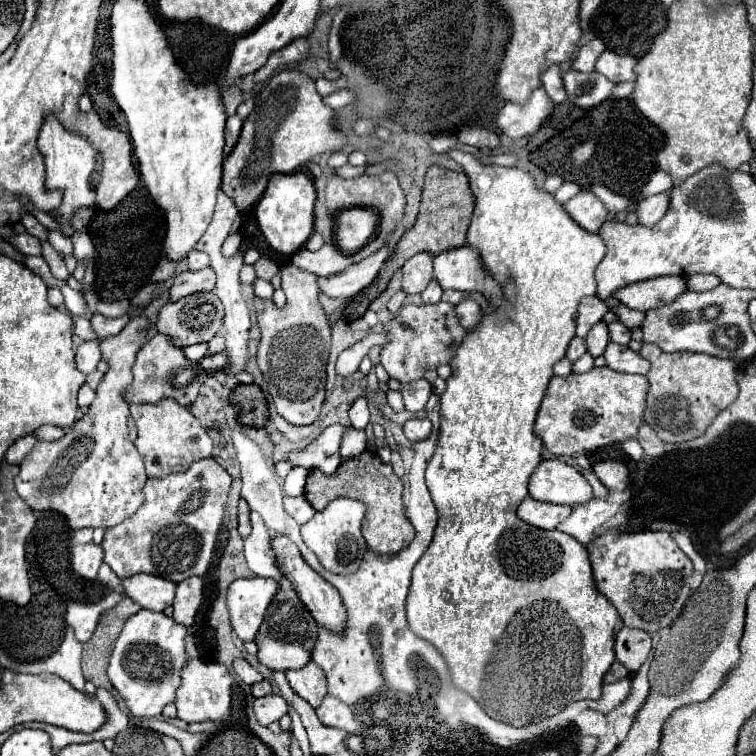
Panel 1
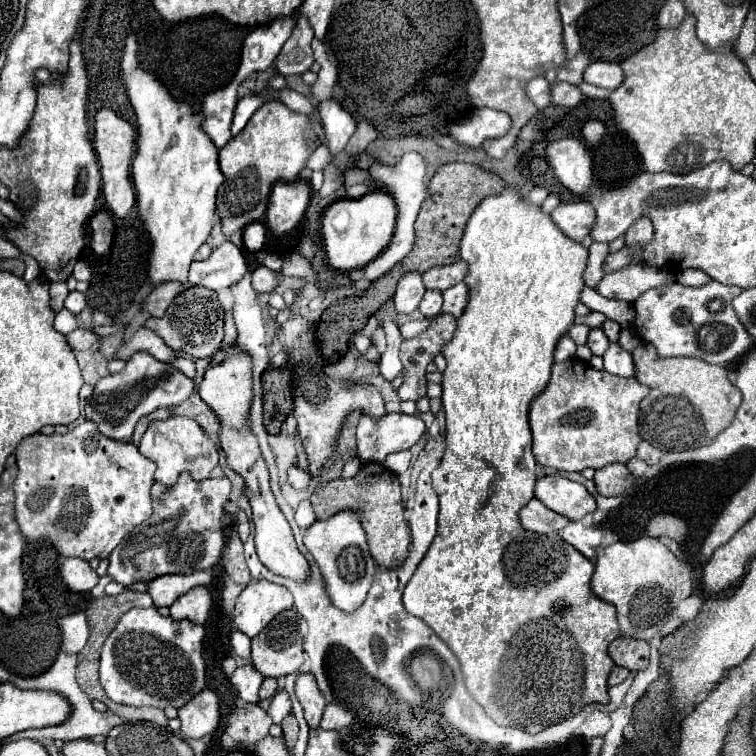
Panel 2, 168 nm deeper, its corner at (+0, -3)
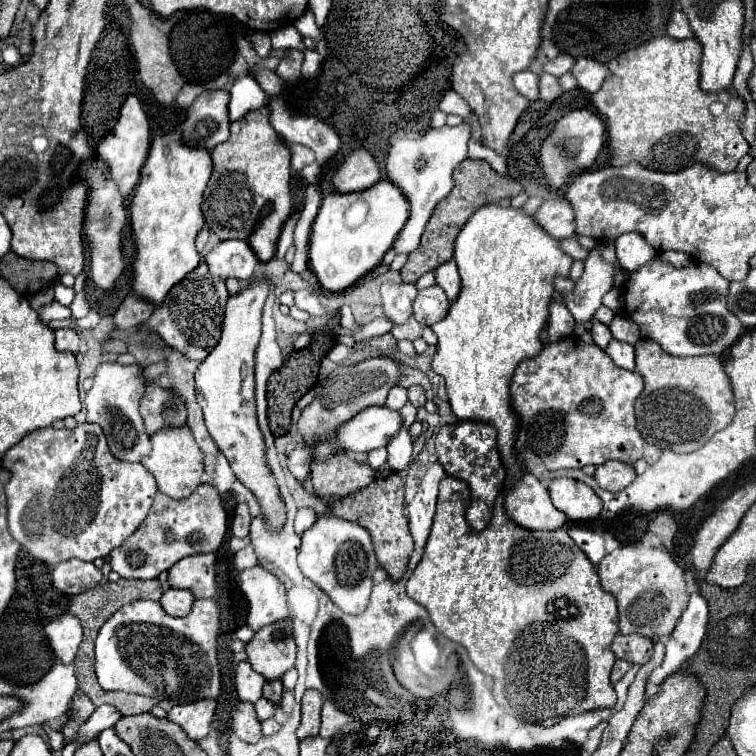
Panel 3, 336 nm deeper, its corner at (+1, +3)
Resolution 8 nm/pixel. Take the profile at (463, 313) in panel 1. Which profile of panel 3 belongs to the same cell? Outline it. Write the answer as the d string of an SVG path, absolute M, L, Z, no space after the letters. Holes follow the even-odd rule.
M449 260L449 262L445 262L443 266L439 266L439 268L435 270L435 280L437 280L437 284L449 294L449 300L451 300L451 302L459 296L461 278L459 278L455 260Z

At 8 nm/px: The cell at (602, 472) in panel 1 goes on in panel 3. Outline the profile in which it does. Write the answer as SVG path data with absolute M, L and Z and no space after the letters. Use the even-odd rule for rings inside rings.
M609 460L601 466L597 466L597 470L595 470L597 484L609 492L619 492L619 490L627 488L635 476L637 474L635 474L633 466L617 462L617 460Z

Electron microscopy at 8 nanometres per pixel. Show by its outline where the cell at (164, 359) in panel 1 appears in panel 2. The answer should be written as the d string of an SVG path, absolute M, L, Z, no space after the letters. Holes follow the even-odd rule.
M136 352L134 356L130 356L122 372L98 380L92 396L84 402L86 418L94 420L104 436L112 440L130 440L134 426L142 416L148 416L158 408L172 410L174 406L188 400L190 394L194 392L196 386L166 386L170 384L170 380L160 380L160 378L168 374L170 374L170 364L158 362L148 352Z

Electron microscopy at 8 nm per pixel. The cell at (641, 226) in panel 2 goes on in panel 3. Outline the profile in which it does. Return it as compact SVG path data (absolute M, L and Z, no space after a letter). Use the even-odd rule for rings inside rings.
M627 232L621 234L615 240L615 252L617 252L617 260L619 264L627 270L633 272L637 268L641 268L645 262L649 262L649 258L653 258L657 252L645 242L645 238L639 232Z

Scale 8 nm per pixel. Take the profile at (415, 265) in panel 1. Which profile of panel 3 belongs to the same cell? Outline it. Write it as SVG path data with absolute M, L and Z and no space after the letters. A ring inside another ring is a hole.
M385 282L381 286L383 298L383 316L391 320L395 326L405 324L407 318L413 314L413 302L417 296L415 284L405 282Z

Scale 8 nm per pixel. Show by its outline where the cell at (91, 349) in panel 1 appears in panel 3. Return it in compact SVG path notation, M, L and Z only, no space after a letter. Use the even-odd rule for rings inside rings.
M225 240L215 250L205 256L211 274L219 278L235 276L239 280L249 280L255 266L259 264L257 254L253 254L249 242L245 240Z

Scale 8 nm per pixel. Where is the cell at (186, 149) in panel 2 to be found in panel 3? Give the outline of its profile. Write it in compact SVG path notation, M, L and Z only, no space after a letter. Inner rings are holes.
M177 132L153 138L131 200L131 228L137 244L133 262L135 296L159 306L167 292L199 264L201 256L195 250L195 236L205 222L201 202L211 170L209 152L181 144Z

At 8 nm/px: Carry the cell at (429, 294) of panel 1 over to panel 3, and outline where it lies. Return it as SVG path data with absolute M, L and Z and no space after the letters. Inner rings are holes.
M429 286L425 290L419 290L415 304L413 304L413 316L421 322L421 324L435 324L441 318L445 318L445 314L449 312L449 298L445 296L445 292L441 290L441 286Z

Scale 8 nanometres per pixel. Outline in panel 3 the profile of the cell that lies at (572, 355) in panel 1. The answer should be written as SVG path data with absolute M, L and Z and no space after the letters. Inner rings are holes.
M591 248L585 258L585 270L575 282L571 294L565 294L563 300L571 310L575 322L589 322L595 310L602 305L602 298L613 286L615 266L605 262L599 256L599 248Z

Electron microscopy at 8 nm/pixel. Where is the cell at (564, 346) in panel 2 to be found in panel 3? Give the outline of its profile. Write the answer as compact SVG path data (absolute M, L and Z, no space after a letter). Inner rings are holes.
M551 302L549 318L551 318L551 324L548 324L547 330L550 343L558 342L573 334L575 320L563 302Z

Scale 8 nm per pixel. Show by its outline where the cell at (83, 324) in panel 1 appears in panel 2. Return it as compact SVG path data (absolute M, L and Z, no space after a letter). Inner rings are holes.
M58 314L56 316L56 320L54 320L54 328L58 330L58 332L62 332L62 334L70 334L74 328L78 328L78 320L76 320L76 316L74 314Z

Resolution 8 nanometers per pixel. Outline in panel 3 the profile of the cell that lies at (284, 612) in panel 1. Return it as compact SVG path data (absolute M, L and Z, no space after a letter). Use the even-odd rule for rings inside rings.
M289 620L269 624L257 630L255 636L247 642L245 650L249 656L249 664L267 682L281 678L295 666L297 646L295 640L287 636L287 628L291 628Z

